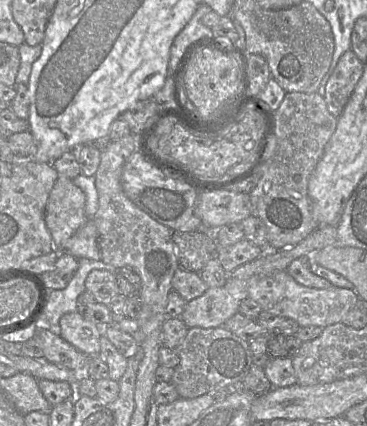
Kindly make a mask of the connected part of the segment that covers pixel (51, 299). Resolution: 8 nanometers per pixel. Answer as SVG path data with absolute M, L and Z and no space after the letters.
M79 259L79 266L64 289L49 290L47 304L45 306L45 328L60 335L60 318L69 312L77 310L77 299L85 291L85 280L94 269L108 272L119 272L119 269L104 263L102 260Z

